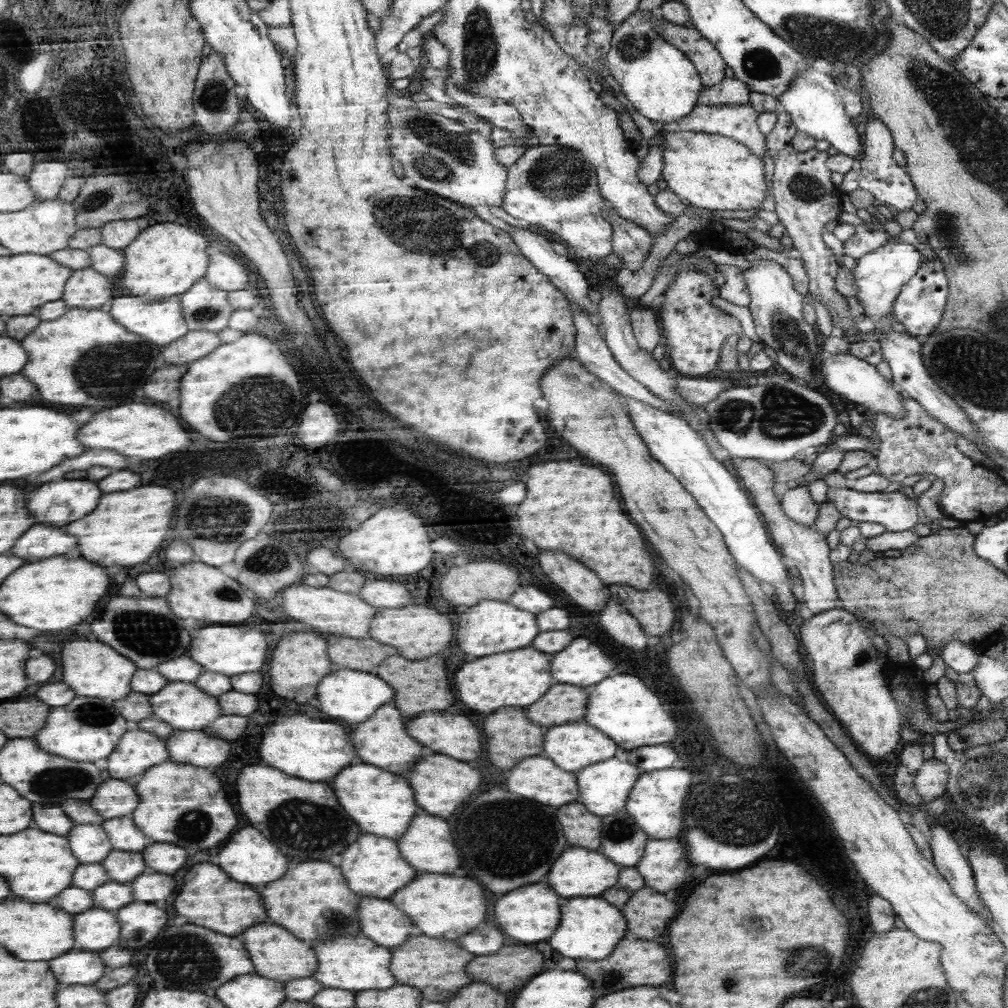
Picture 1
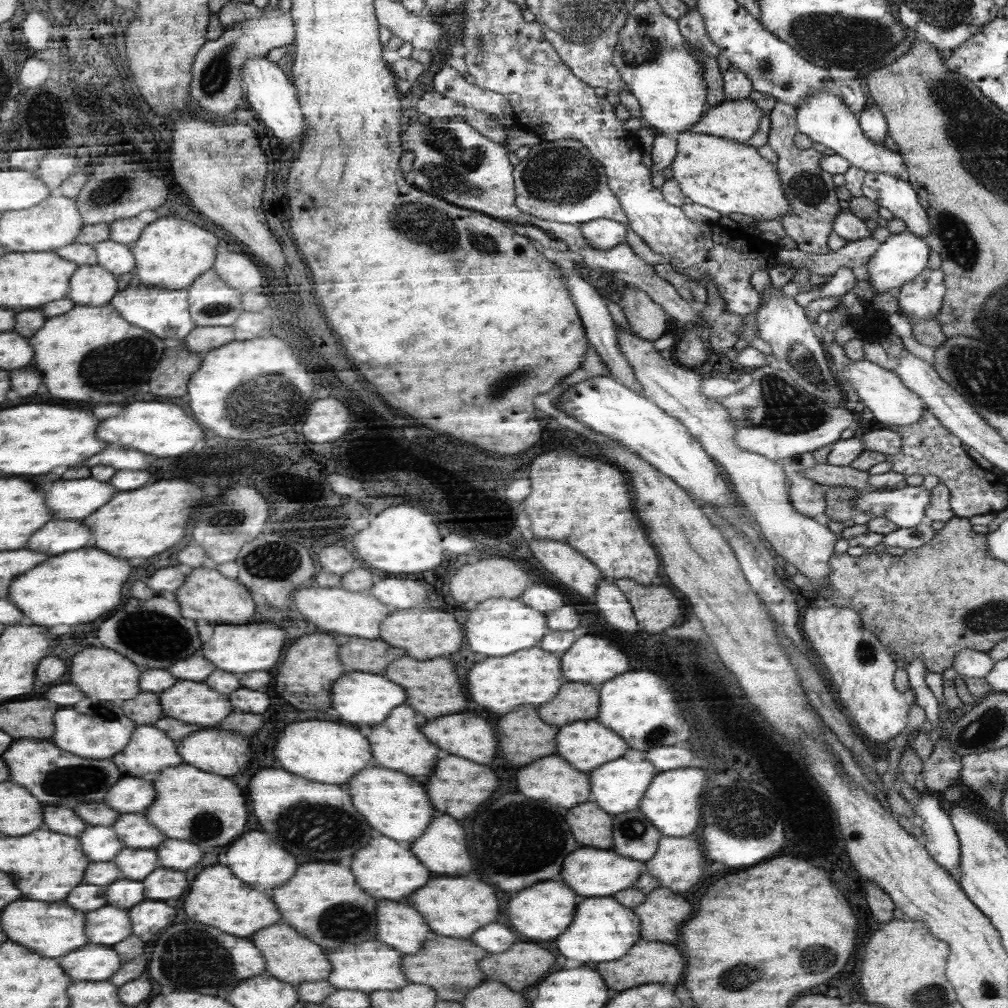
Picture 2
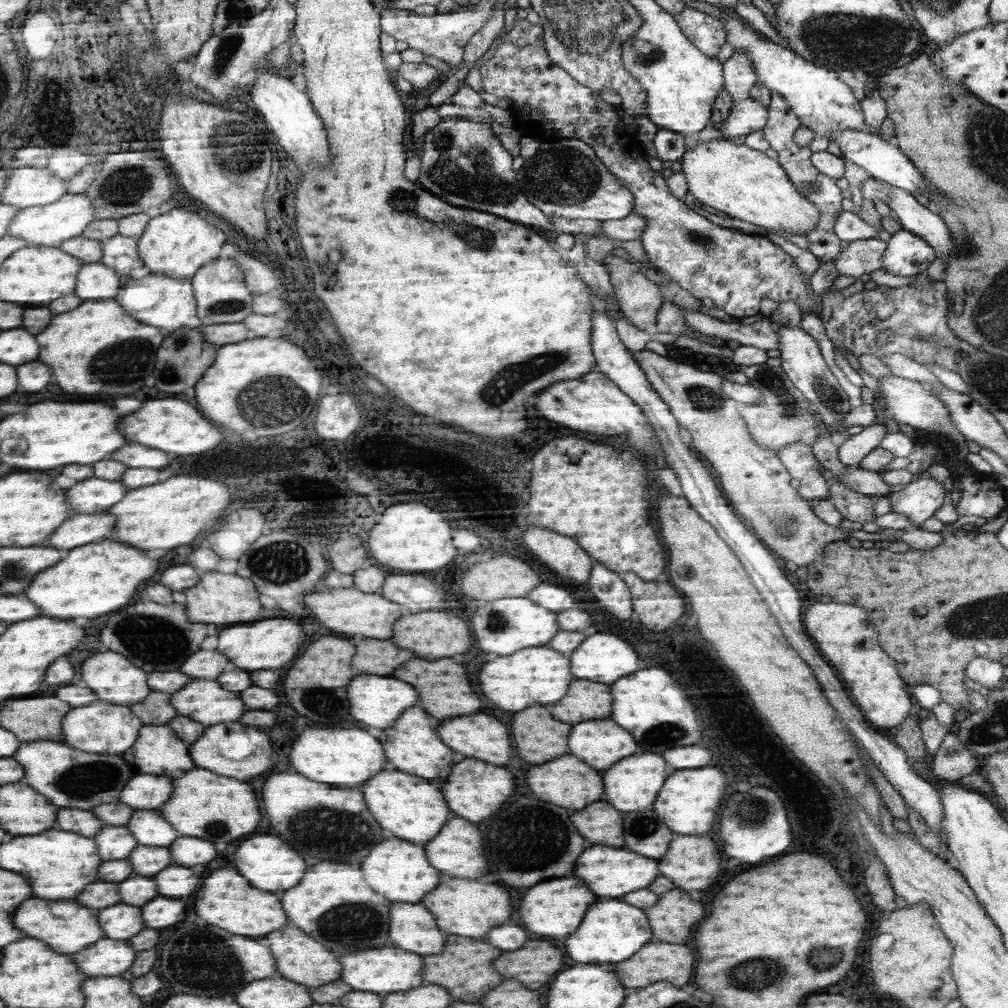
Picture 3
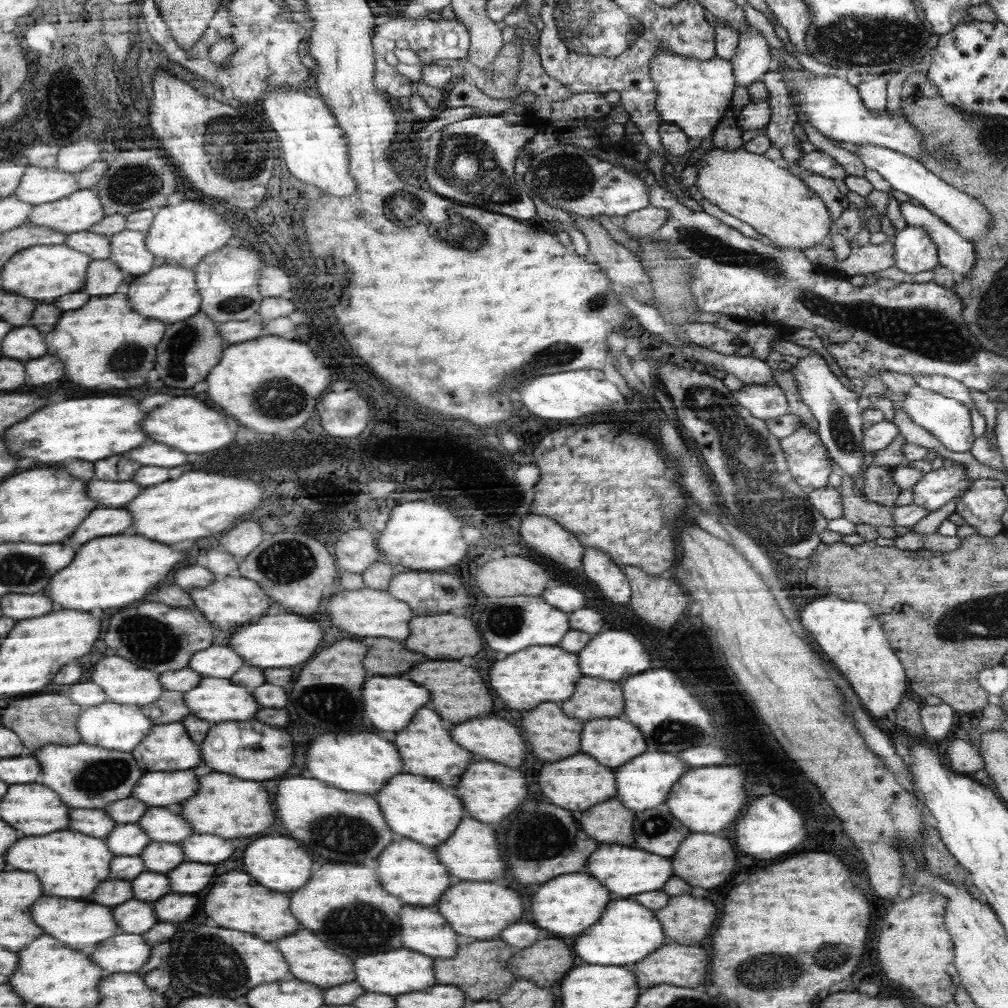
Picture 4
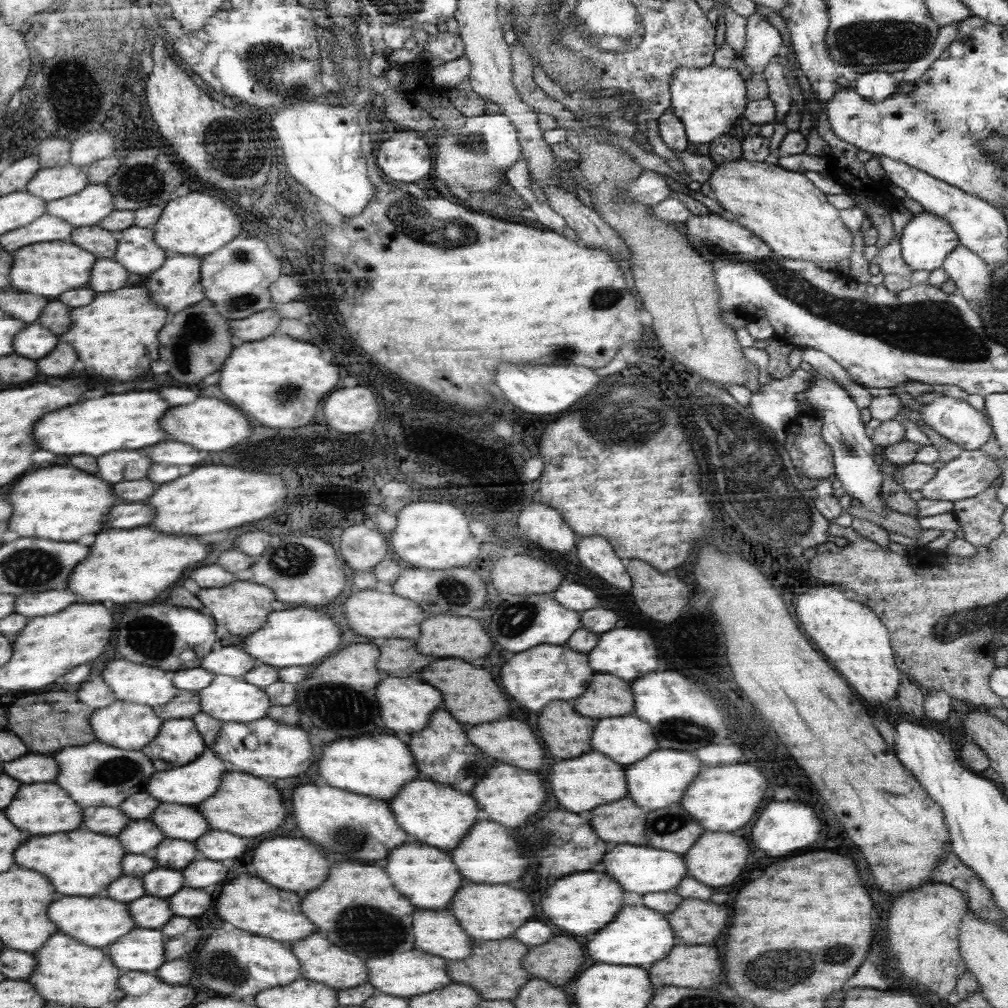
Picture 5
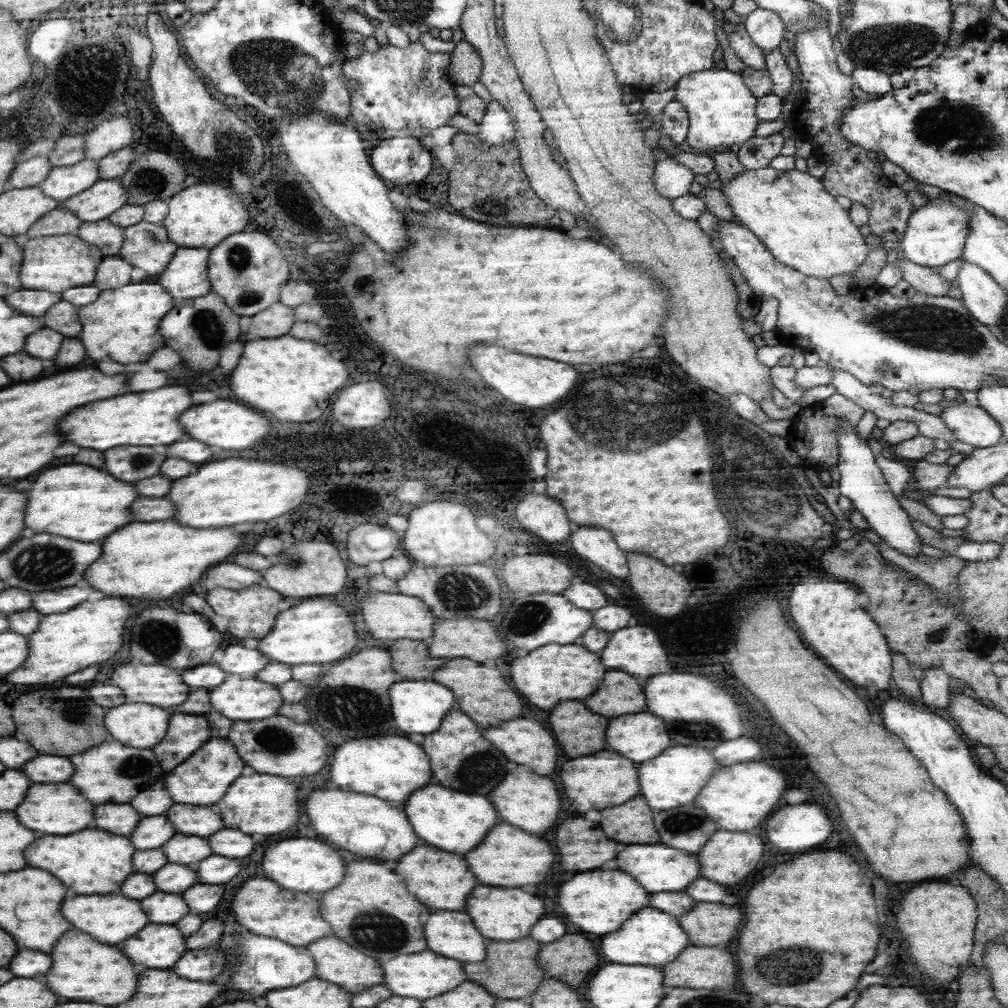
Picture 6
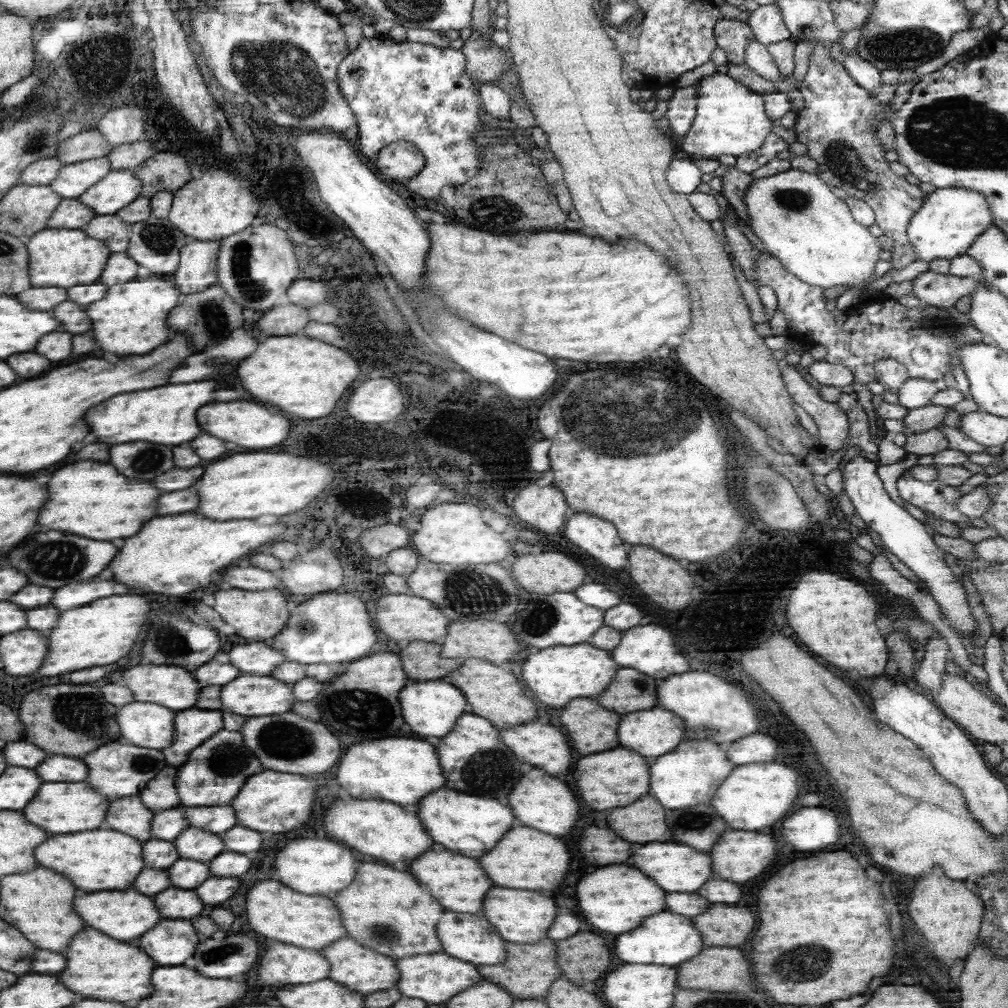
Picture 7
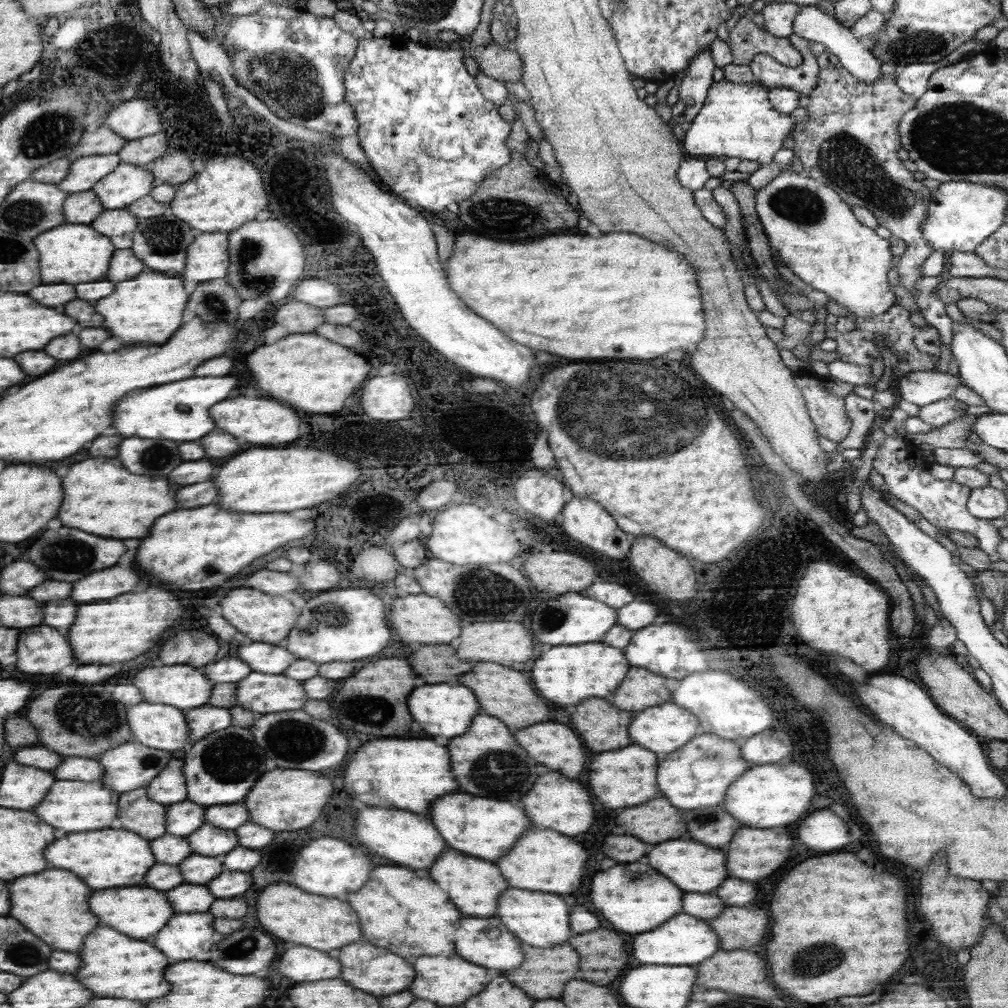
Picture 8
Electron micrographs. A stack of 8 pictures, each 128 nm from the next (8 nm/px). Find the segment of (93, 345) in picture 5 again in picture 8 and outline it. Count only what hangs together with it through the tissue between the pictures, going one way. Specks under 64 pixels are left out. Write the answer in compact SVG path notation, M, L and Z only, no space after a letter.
M148 270L144 271L144 276L116 284L112 296L96 302L96 308L100 308L100 316L108 320L104 328L126 346L168 342L168 338L182 326L184 306L187 308L191 300L179 275Z

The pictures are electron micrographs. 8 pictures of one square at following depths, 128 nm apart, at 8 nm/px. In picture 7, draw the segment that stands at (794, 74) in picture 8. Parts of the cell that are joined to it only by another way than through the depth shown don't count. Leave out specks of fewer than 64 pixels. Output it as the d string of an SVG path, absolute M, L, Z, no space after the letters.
M753 41L750 44L746 44L746 58L744 58L744 65L748 66L763 78L772 80L773 82L790 82L795 87L799 87L799 83L790 77L782 77L780 70L776 66L776 62L772 59L772 56L768 53L767 47L760 42Z

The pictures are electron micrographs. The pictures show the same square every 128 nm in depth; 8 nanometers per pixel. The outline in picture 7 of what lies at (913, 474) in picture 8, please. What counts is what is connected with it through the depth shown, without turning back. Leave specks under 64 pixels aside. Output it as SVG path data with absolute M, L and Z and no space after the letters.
M902 474L898 478L896 486L902 500L922 509L926 515L940 517L952 522L960 529L970 527L970 518L964 516L962 512L958 512L953 506L955 500L962 496L957 491L960 490L959 487L948 486L938 480L932 483L922 482L908 474Z

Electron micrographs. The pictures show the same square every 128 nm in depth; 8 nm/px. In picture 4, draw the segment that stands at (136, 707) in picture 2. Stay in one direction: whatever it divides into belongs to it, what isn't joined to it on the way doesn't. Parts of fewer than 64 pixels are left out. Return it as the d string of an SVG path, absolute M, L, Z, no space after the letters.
M164 692L158 702L141 706L143 712L152 718L157 724L170 724L172 722L181 722L184 717L190 715L190 708L184 702L184 692Z

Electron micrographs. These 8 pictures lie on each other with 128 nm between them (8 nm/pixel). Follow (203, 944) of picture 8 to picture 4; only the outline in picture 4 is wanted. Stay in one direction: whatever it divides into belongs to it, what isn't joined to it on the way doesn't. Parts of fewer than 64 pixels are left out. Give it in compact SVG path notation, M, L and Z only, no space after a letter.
M124 933L102 942L89 956L112 973L139 973L151 960L153 947L144 934Z

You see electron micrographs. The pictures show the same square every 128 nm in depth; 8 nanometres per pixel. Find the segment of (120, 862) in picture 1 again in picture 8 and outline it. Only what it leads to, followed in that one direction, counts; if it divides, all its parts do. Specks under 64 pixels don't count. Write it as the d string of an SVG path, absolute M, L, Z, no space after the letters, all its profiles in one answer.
M204 823L187 837L193 854L202 856L225 856L232 848L239 846L239 834L235 831L216 828L214 824Z

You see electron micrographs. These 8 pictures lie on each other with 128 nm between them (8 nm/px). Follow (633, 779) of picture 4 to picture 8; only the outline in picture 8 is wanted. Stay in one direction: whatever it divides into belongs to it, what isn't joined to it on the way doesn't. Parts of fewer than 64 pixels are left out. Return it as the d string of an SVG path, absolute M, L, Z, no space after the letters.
M700 732L690 743L671 752L660 764L660 788L664 788L664 796L682 810L696 810L704 806L718 806L724 800L728 786L748 770L748 762L740 756L743 749L734 744L734 740L726 740L712 732Z

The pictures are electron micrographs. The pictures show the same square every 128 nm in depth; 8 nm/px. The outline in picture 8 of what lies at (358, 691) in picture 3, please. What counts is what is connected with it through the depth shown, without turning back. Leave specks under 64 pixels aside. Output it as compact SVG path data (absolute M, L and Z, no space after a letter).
M426 684L416 688L416 692L412 692L412 700L408 700L408 704L412 704L412 716L416 716L415 728L424 728L424 732L428 732L430 736L446 736L451 739L458 734L464 734L468 731L470 720L480 714L480 704L476 700L476 696L472 694L470 688L456 684Z

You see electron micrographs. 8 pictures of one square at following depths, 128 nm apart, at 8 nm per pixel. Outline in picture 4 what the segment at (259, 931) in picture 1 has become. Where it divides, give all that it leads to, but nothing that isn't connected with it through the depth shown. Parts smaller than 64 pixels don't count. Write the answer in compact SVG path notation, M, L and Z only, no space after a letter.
M300 930L300 932L296 932L296 936L288 936L284 940L278 940L276 944L287 958L292 974L296 974L298 980L308 980L312 984L320 984L320 988L332 988L332 986L354 980L352 960L348 956L338 954L332 948L328 948L310 930Z

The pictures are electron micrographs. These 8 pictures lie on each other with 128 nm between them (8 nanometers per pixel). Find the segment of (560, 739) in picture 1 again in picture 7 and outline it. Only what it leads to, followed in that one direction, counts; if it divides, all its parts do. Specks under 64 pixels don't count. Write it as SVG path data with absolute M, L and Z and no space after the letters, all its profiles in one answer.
M656 704L650 710L624 716L624 724L620 724L620 746L640 753L640 756L656 758L679 746L686 736L685 726L682 717Z

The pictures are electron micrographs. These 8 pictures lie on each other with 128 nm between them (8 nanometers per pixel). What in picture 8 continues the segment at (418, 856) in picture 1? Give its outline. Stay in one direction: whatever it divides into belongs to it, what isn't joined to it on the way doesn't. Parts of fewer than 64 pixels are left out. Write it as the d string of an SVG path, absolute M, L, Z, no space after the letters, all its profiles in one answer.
M534 830L504 856L498 860L500 868L504 868L504 876L512 880L512 888L528 888L534 892L550 892L550 894L570 894L580 888L584 878L584 864L588 860L586 850L582 856L582 844L562 836L560 832L550 830Z

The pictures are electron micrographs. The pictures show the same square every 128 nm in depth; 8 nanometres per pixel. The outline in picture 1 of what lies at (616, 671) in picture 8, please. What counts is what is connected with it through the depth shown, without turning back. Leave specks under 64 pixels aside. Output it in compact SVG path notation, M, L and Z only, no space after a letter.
M524 648L520 652L502 652L500 656L484 656L462 664L452 680L452 684L456 684L456 692L460 692L460 702L482 714L492 714L504 706L534 704L552 686L550 656L538 650Z

